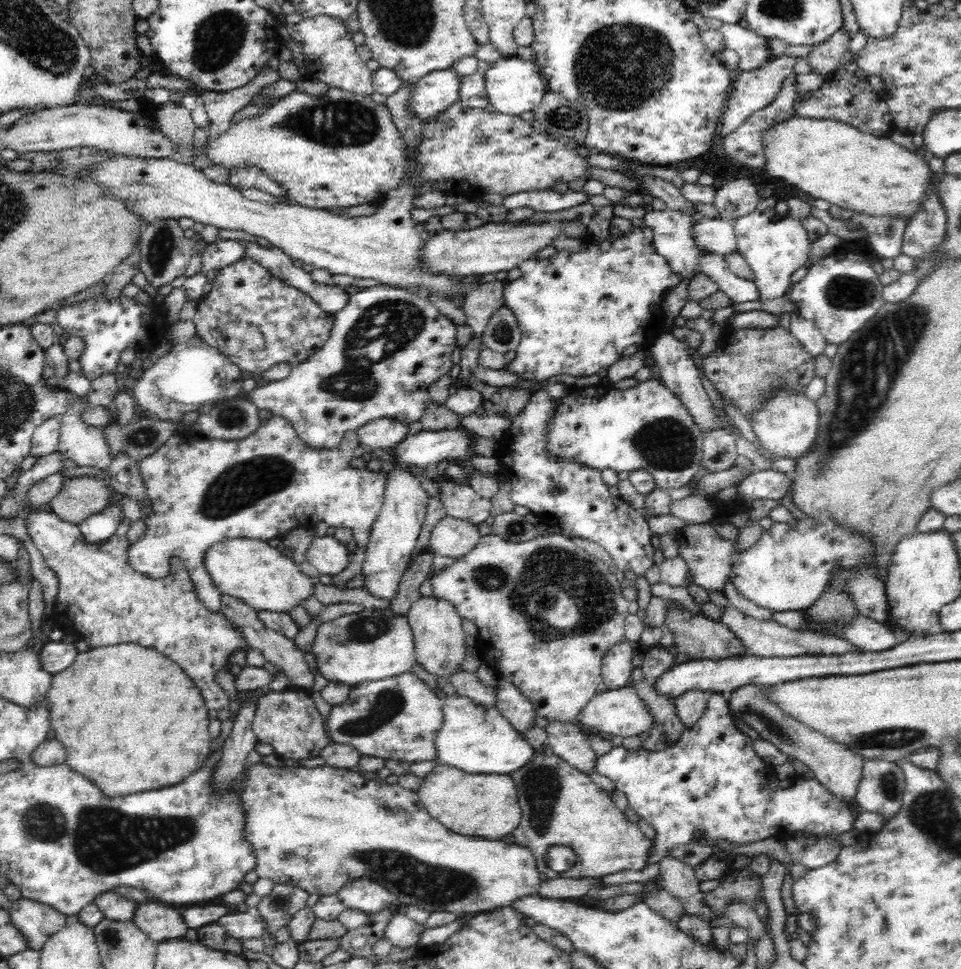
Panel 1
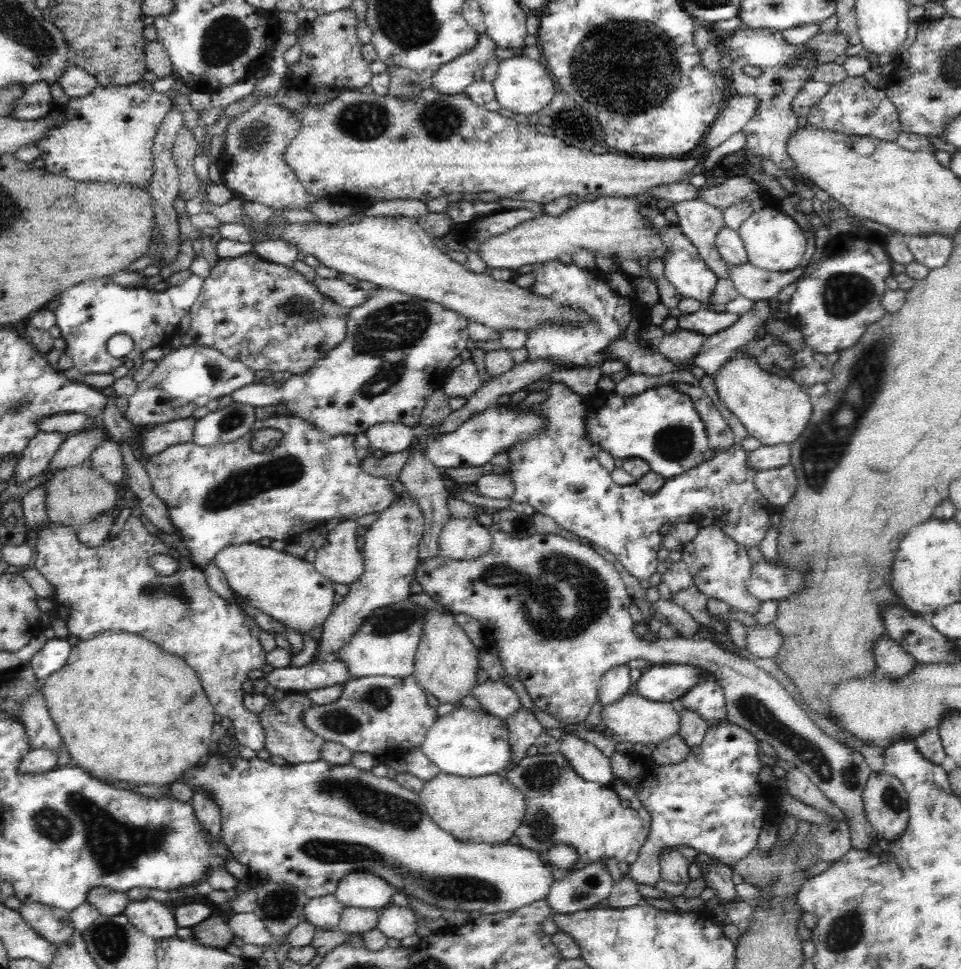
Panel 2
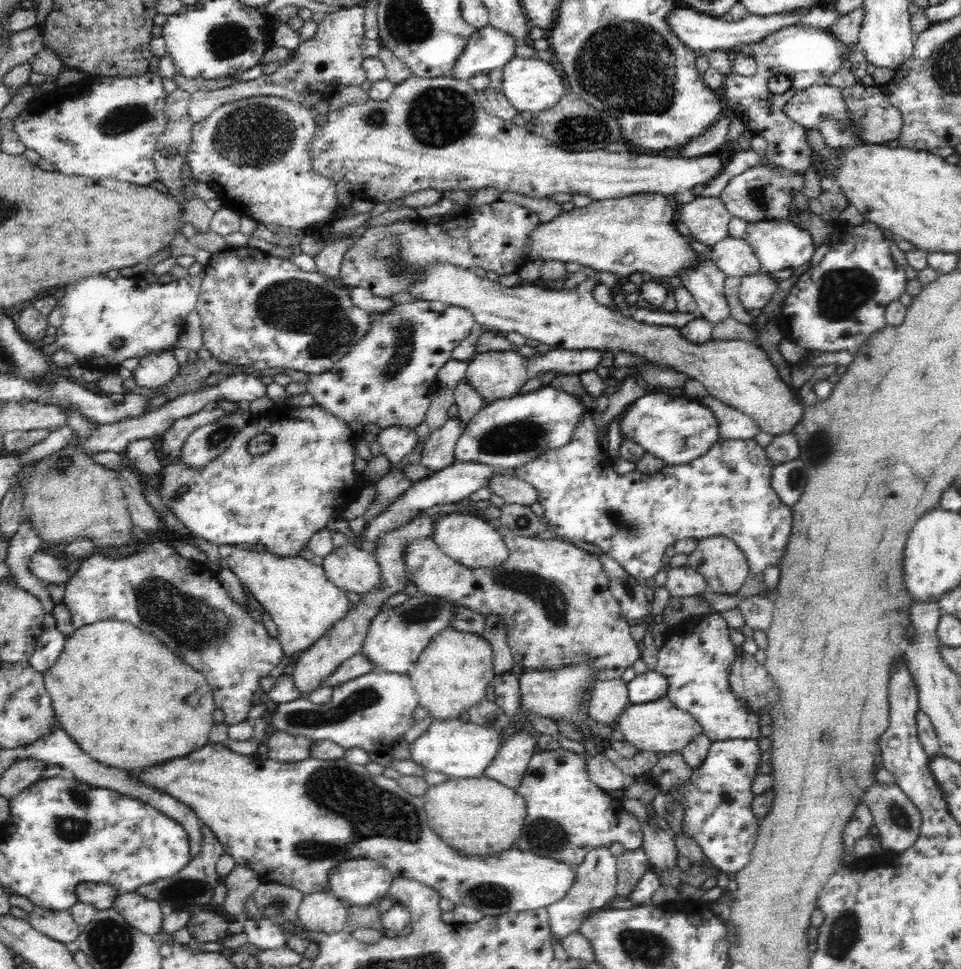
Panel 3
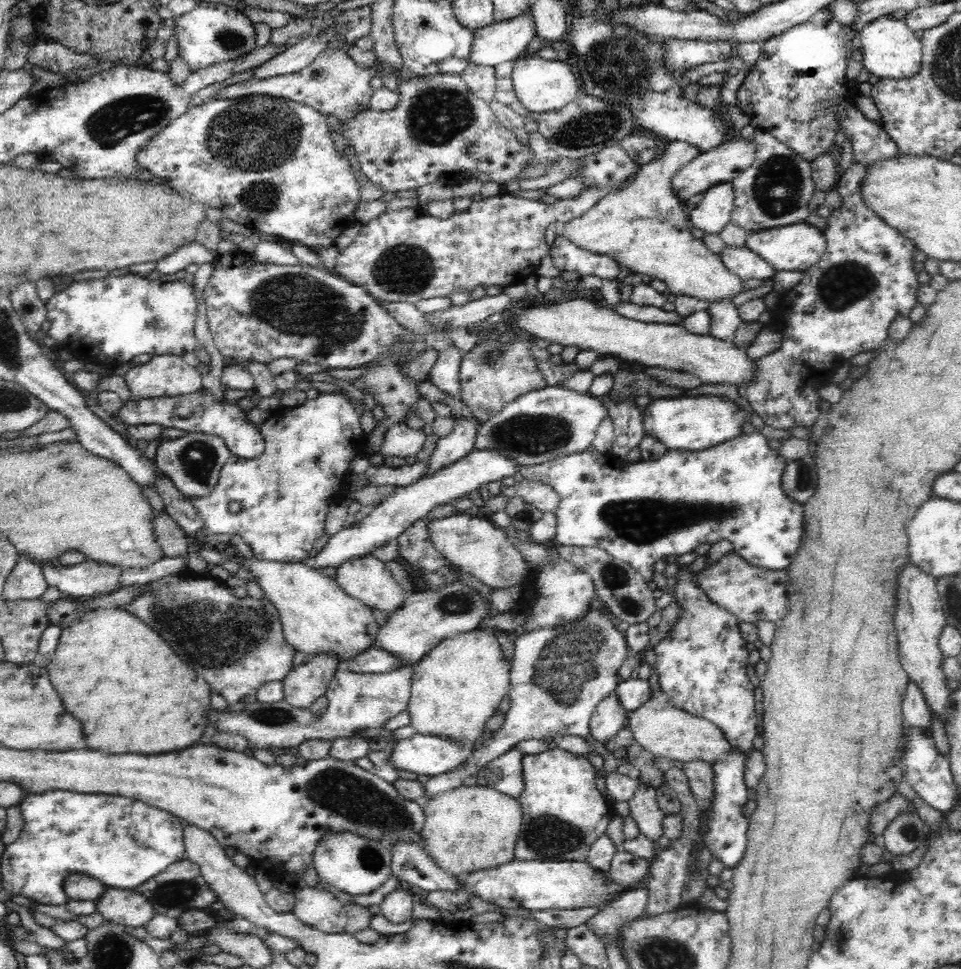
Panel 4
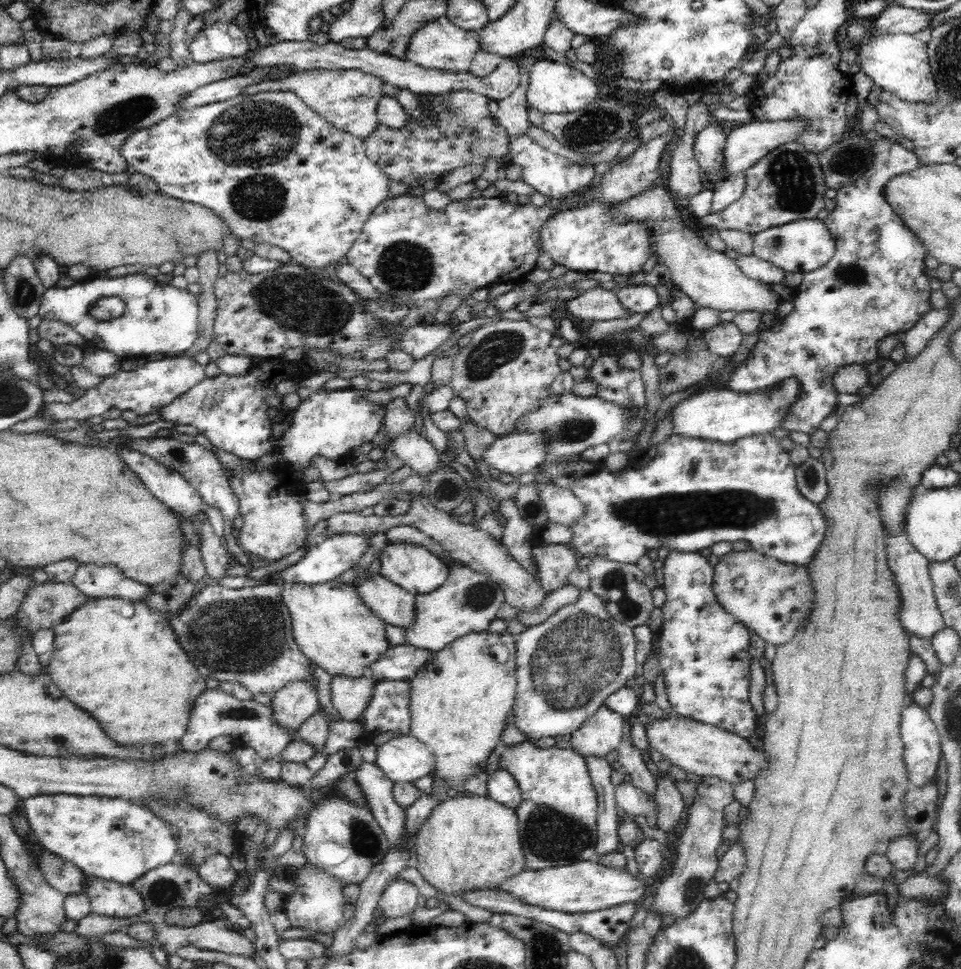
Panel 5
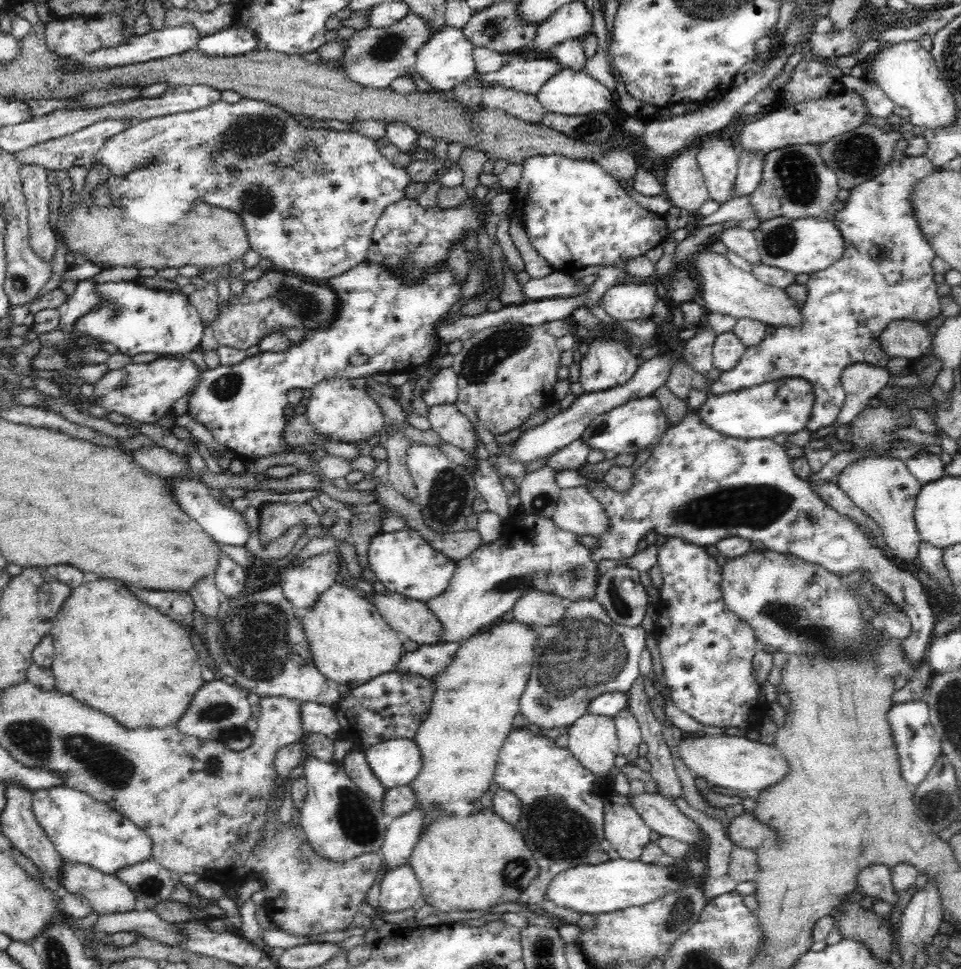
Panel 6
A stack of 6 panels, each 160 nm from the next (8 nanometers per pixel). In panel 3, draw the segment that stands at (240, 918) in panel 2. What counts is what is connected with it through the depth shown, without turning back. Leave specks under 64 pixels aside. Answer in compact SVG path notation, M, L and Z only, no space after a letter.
M264 917L248 918L241 927L246 933L248 944L254 948L270 950L287 946L282 929Z

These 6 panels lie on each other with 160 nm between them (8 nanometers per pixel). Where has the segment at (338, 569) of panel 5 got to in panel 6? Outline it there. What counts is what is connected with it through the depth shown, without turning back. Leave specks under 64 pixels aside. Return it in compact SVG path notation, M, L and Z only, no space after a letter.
M322 552L314 558L309 557L294 568L287 568L280 576L279 585L285 597L292 603L296 616L300 618L304 611L320 598L324 590L336 583L340 562L334 552Z

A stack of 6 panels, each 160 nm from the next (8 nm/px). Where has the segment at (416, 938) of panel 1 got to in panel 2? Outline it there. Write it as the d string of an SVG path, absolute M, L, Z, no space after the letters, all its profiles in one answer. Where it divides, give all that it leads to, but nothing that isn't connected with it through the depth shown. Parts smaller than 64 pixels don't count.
M390 904L381 909L377 929L388 938L402 940L415 933L417 918L412 909Z

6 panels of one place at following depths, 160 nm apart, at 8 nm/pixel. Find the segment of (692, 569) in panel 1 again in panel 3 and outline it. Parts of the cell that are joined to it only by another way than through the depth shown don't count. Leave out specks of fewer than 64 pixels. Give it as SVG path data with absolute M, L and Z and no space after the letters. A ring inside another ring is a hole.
M706 536L687 556L688 566L696 569L718 594L736 594L752 574L744 553L725 536ZM759 594L749 596L738 602L738 608L745 619L747 633L755 630L766 632L773 621L774 601Z

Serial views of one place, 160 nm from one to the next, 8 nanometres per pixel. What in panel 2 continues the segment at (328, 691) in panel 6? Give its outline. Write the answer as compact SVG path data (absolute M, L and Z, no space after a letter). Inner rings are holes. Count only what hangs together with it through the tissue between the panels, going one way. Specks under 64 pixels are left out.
M134 513L129 516L126 520L125 525L120 533L115 535L112 539L107 540L102 546L98 548L84 546L82 542L77 538L78 528L72 526L60 526L59 524L45 523L42 527L36 530L33 539L33 547L35 549L35 560L33 566L35 566L49 581L56 587L53 591L53 602L54 602L54 613L56 617L60 618L66 623L67 629L70 635L78 636L80 641L91 639L98 633L104 632L122 632L122 633L134 633L138 634L145 639L156 642L162 650L170 652L170 654L176 654L176 656L183 658L197 673L200 677L200 682L204 687L206 694L208 695L209 701L212 703L212 708L215 714L219 714L221 717L230 718L233 722L234 737L244 746L248 746L256 752L265 748L265 734L264 727L260 725L260 719L256 713L248 711L244 707L244 695L247 694L242 689L242 684L249 680L248 672L250 670L260 670L266 663L266 650L260 644L258 635L260 634L261 628L259 624L253 621L252 618L245 616L241 609L236 603L226 603L226 600L218 596L208 585L206 581L206 575L200 567L192 564L192 561L188 560L188 557L180 555L176 549L166 546L166 544L155 535L150 534L146 529L146 526L142 524L142 520L138 514ZM154 554L167 554L178 561L178 569L169 577L163 577L158 574L156 570L152 569L152 565L148 564L148 558L154 556Z

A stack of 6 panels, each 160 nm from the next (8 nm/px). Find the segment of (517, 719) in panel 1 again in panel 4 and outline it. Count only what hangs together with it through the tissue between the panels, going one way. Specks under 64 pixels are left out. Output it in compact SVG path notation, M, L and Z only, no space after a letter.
M514 747L478 770L477 784L490 786L502 794L517 798L524 790L523 756Z

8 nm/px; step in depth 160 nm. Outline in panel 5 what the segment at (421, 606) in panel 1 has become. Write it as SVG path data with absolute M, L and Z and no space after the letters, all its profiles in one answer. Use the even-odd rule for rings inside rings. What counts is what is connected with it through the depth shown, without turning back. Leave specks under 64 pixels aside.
M489 630L466 634L448 646L433 653L432 660L418 670L408 680L409 709L410 709L410 732L414 738L419 739L431 748L435 754L435 769L431 776L443 778L449 788L460 788L470 776L485 772L486 760L502 738L506 716L512 710L512 702L516 696L516 637L507 631L492 633ZM494 644L504 644L508 650L508 659L504 663L498 663L490 648Z

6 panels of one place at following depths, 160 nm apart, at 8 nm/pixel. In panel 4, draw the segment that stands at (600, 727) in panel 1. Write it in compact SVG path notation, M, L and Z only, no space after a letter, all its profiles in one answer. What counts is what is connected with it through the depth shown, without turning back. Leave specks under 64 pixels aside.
M661 686L658 691L654 692L648 702L645 702L640 708L629 712L626 727L633 732L635 742L655 757L662 756L662 758L670 758L670 760L678 760L678 762L688 762L689 759L702 758L709 765L712 765L716 762L716 758L720 758L720 754L724 754L728 750L734 750L734 746L730 744L730 741L724 737L724 734L716 725L705 718L697 717L685 710L676 708L668 700Z

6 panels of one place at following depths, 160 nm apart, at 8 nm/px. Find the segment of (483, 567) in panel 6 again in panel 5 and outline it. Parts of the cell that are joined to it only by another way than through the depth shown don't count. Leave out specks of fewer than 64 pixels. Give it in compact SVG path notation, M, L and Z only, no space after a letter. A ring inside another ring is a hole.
M531 537L532 558L536 562L537 579L544 591L554 592L568 586L568 574L580 567L580 557L568 545L548 545ZM454 561L442 586L415 598L414 621L402 628L405 631L404 644L436 653L466 634L488 630L488 626L497 618L498 608L504 602L505 594L500 585L493 584L484 573L478 573L468 568L468 565Z

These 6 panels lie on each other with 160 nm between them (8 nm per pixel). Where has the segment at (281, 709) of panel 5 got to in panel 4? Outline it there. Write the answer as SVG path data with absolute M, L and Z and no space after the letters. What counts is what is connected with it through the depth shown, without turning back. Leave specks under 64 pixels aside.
M312 654L283 679L283 699L290 706L308 710L318 698L325 696L334 673L341 667L338 654Z

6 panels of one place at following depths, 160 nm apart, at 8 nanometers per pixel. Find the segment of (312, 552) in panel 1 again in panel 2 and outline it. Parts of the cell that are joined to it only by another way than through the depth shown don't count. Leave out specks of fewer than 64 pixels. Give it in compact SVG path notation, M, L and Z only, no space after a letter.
M358 517L327 527L326 542L317 550L316 570L336 584L350 585L364 574L364 557L356 545Z

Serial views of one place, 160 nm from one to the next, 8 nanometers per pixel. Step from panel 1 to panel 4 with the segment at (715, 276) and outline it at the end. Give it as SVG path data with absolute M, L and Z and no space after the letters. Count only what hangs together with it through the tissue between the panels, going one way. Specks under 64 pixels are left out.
M726 181L712 186L703 196L688 214L690 224L694 228L702 229L705 234L718 234L730 223L734 207L732 184Z

